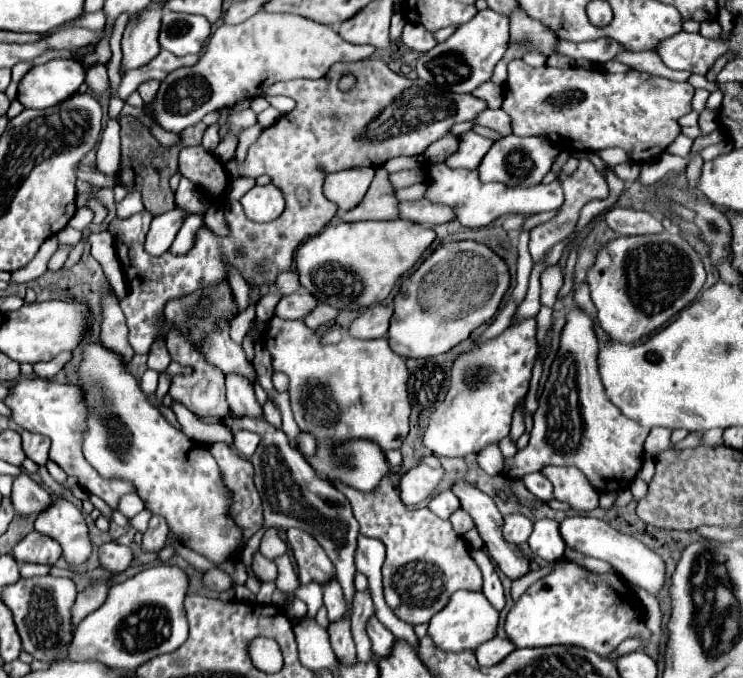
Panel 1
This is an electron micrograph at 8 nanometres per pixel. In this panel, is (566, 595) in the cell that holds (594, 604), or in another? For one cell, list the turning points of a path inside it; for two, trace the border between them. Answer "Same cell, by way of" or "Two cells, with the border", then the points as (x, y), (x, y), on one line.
Same cell, by way of (582, 598), (569, 601)

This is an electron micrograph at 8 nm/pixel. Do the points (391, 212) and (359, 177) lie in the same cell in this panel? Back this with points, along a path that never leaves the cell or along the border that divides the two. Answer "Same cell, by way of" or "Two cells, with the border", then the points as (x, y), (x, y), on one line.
Two cells, with the border (339, 215), (354, 209), (361, 203), (373, 182), (376, 170)

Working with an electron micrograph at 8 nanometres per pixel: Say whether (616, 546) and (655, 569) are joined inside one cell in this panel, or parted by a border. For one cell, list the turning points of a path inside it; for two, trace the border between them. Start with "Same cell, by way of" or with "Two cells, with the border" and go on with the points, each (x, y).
Same cell, by way of (636, 560)

